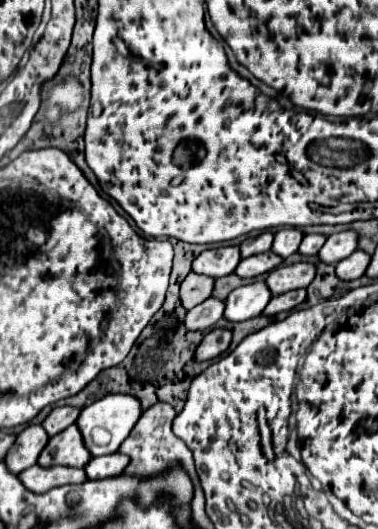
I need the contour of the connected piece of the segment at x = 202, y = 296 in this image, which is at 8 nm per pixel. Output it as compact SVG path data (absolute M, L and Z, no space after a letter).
M188 274L184 278L184 282L180 284L180 302L186 310L194 308L196 304L204 302L206 298L210 298L214 288L214 280L208 276L196 276L196 274Z

